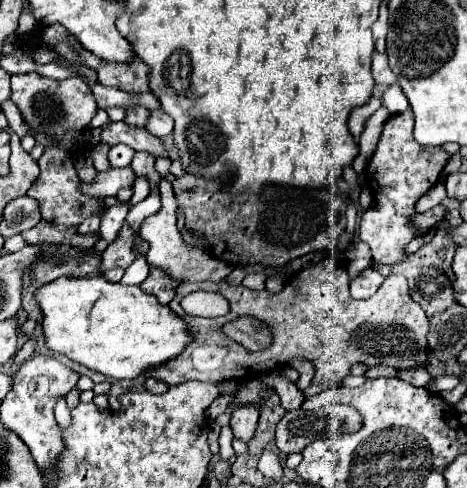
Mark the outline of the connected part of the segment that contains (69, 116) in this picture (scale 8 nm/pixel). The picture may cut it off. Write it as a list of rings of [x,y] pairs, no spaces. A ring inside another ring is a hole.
[[[36,72],[26,74],[12,74],[12,94],[10,98],[20,108],[26,124],[32,130],[46,132],[54,138],[64,136],[70,128],[82,130],[90,124],[94,118],[98,106],[90,92],[90,86],[82,78],[68,78],[68,80],[52,80],[46,76],[40,76]]]

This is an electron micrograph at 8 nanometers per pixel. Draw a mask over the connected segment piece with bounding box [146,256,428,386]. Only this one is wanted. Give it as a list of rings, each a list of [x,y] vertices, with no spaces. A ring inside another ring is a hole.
[[[334,256],[324,258],[322,262],[318,262],[312,268],[296,272],[288,280],[288,284],[284,286],[284,290],[280,294],[270,294],[268,290],[256,292],[256,290],[250,290],[246,286],[230,286],[226,280],[222,280],[222,282],[194,282],[194,284],[188,282],[188,284],[180,286],[180,290],[176,292],[176,298],[168,306],[176,316],[180,316],[186,322],[186,330],[192,336],[192,342],[184,348],[182,354],[178,354],[176,358],[172,358],[166,364],[160,364],[156,368],[146,370],[146,376],[152,376],[168,386],[188,382],[188,380],[200,380],[200,382],[252,380],[252,378],[258,378],[260,374],[266,374],[274,368],[282,368],[286,362],[290,362],[294,358],[306,358],[306,360],[316,364],[316,374],[314,374],[312,384],[328,384],[328,382],[340,382],[344,376],[348,376],[350,366],[356,362],[364,362],[364,364],[368,364],[368,368],[372,368],[376,364],[386,364],[386,366],[394,366],[396,370],[400,370],[400,368],[408,368],[408,366],[424,366],[426,352],[428,352],[428,346],[426,346],[428,316],[424,314],[424,310],[420,306],[416,306],[416,302],[412,302],[406,278],[400,274],[388,276],[374,296],[370,296],[368,300],[354,300],[350,296],[346,268],[344,268],[342,260],[334,258]],[[196,290],[208,290],[208,292],[222,294],[230,302],[230,312],[222,318],[212,318],[212,320],[202,320],[200,316],[188,316],[182,310],[180,300],[186,294],[196,292]],[[240,316],[252,316],[252,318],[268,324],[268,330],[272,334],[272,344],[260,352],[250,352],[242,344],[228,338],[222,332],[222,324],[232,322]]]

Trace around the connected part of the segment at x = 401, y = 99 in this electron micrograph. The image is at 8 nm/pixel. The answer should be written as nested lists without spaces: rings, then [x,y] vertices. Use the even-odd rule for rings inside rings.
[[[392,84],[392,86],[386,88],[382,104],[390,110],[390,114],[400,114],[400,112],[404,112],[404,110],[410,108],[408,106],[408,98],[404,96],[404,92],[396,84]]]

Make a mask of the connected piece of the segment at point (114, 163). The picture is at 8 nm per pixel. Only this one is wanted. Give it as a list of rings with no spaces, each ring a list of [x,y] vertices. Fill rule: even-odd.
[[[114,144],[110,148],[110,154],[108,154],[108,162],[112,168],[124,168],[130,164],[134,152],[130,146],[124,146],[124,144]]]

